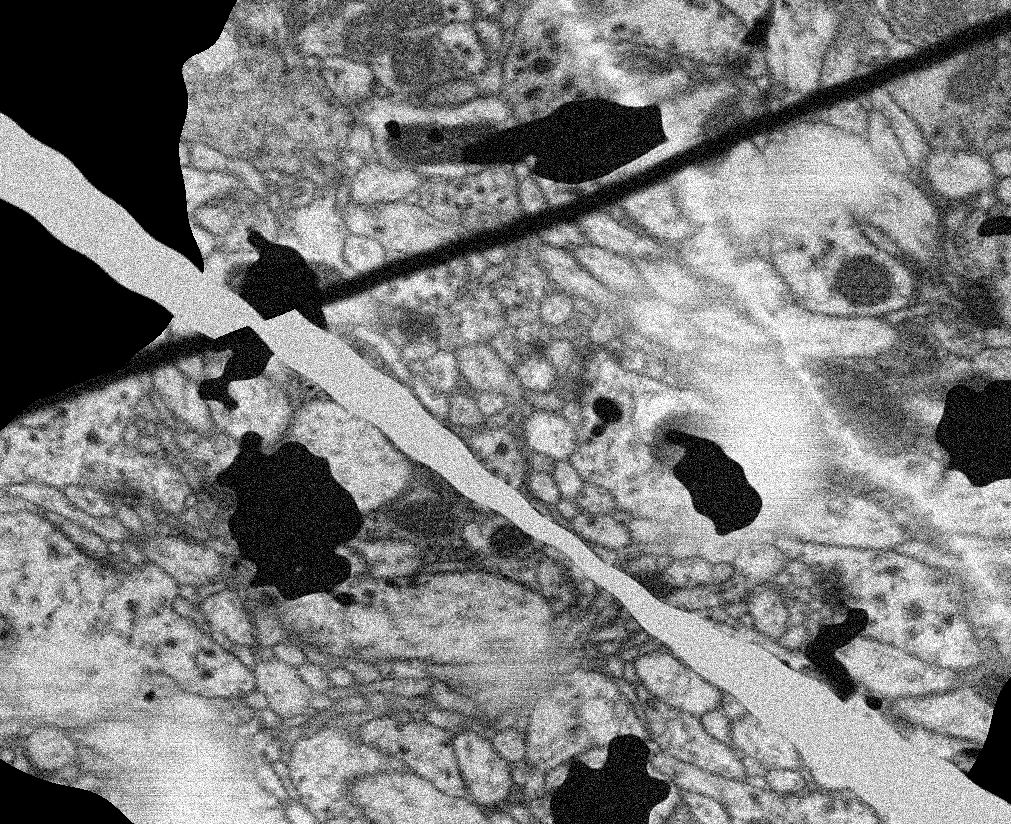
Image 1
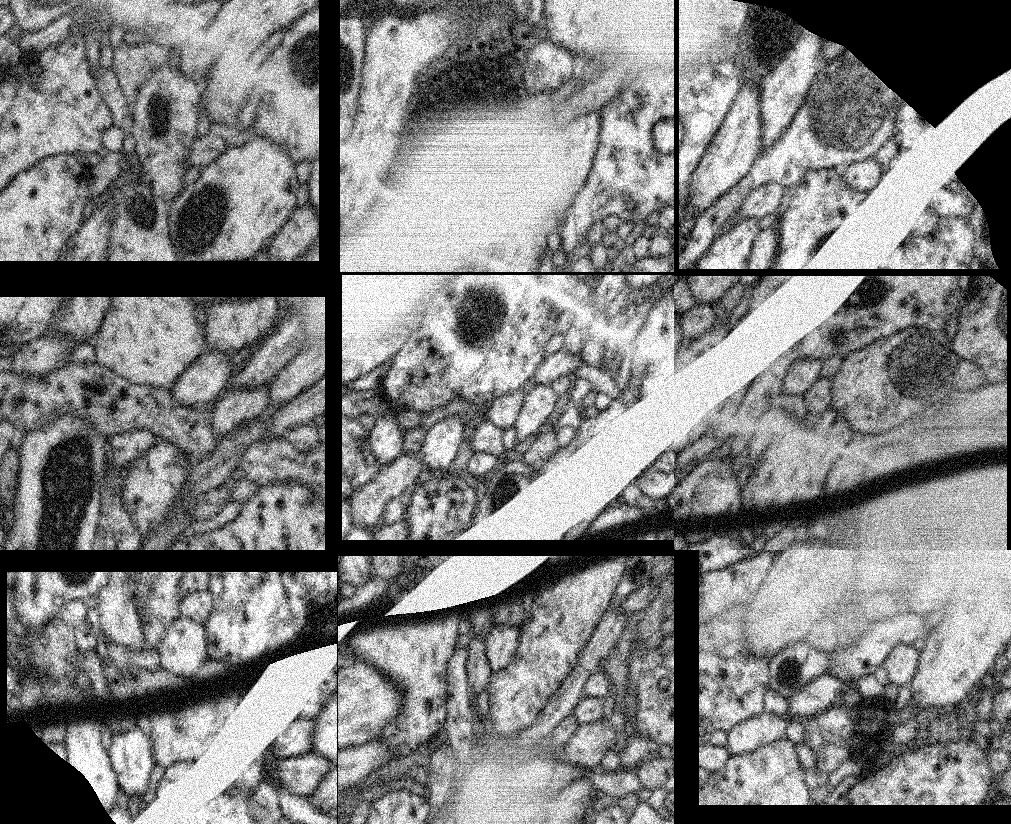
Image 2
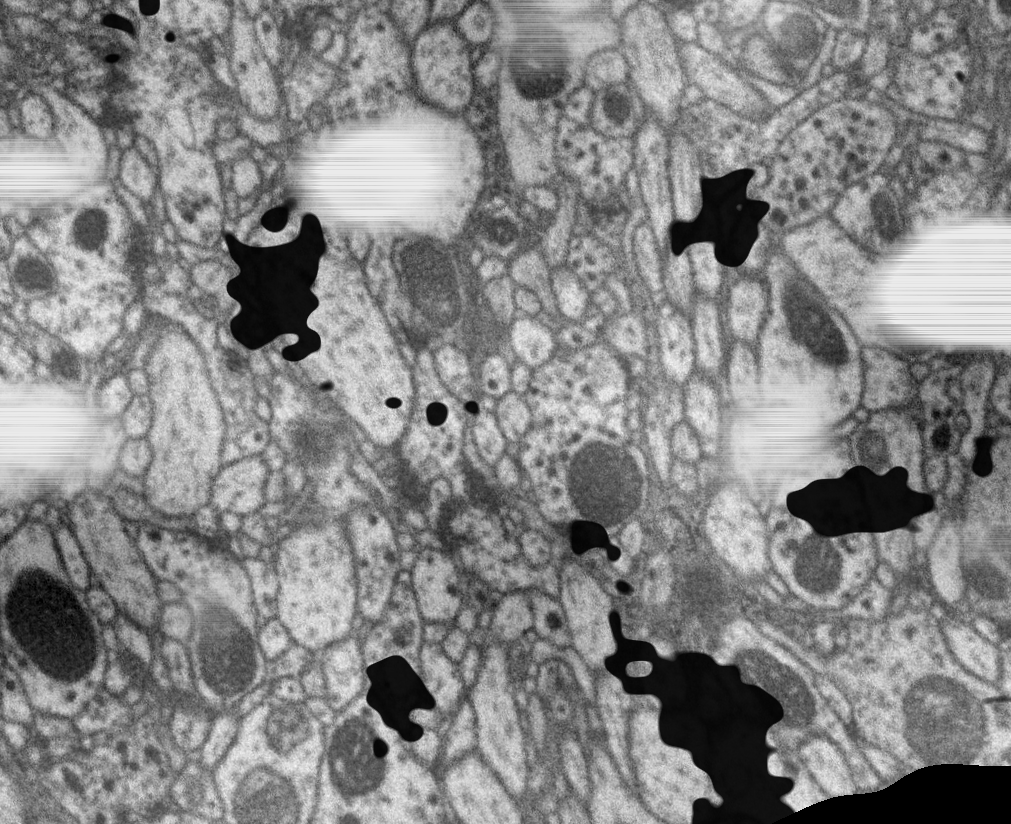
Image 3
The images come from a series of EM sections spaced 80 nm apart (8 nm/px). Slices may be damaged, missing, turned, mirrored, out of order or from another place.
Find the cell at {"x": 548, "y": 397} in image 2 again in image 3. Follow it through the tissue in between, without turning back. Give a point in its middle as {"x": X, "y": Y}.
{"x": 492, "y": 445}

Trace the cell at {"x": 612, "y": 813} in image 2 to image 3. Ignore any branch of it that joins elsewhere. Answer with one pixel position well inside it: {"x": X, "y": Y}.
{"x": 136, "y": 175}

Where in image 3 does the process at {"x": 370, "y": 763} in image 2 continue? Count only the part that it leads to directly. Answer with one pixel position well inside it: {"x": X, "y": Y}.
{"x": 411, "y": 10}

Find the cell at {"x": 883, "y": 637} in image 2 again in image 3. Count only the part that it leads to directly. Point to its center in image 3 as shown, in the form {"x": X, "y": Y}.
{"x": 103, "y": 461}

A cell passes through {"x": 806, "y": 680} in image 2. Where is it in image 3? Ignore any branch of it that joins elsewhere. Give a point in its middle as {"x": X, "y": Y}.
{"x": 137, "y": 418}

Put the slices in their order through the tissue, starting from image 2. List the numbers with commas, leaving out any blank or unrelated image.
2, 1, 3

